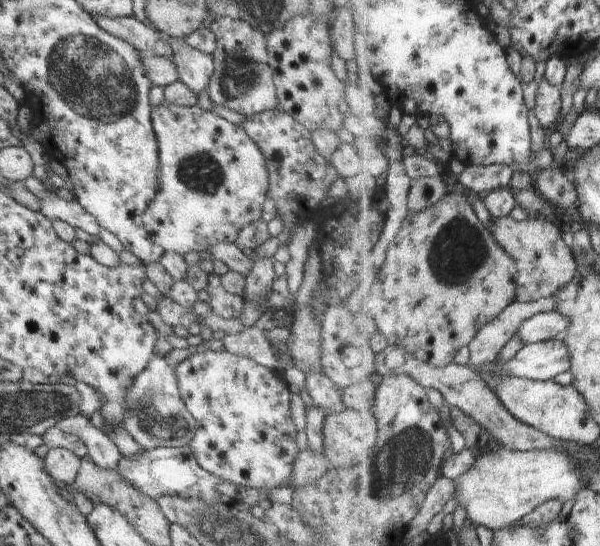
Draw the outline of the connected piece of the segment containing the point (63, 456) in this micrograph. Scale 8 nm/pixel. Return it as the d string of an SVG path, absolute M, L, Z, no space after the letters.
M66 448L49 449L43 459L46 471L54 478L54 481L70 489L79 472L81 459Z

